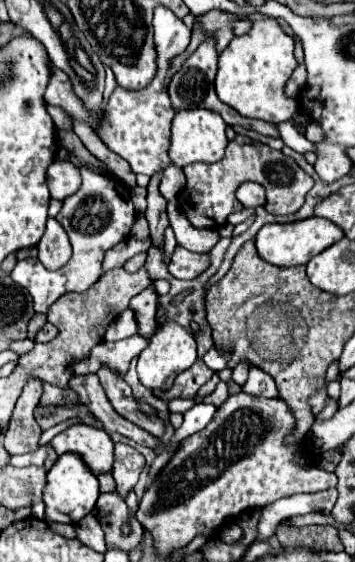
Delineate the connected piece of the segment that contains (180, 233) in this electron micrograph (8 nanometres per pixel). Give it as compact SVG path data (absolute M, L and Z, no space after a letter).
M168 203L168 209L166 209L166 215L168 215L168 221L170 221L170 227L174 229L174 235L176 235L176 241L180 247L186 247L188 251L194 251L194 253L206 253L210 251L216 241L220 239L218 231L216 229L196 229L192 225L188 225L188 219L184 217L184 213L178 209L178 203Z

